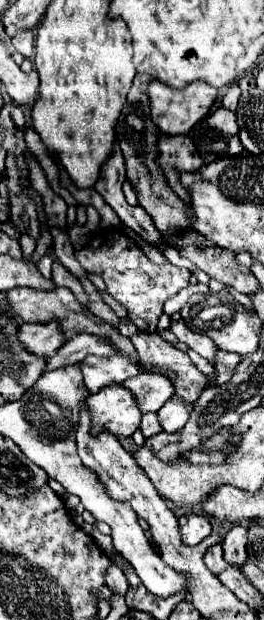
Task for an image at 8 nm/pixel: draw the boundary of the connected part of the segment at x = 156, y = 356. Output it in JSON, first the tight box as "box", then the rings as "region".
{"box":[130,331,206,401],"region":[[[138,331],[134,337],[130,337],[132,345],[138,351],[140,361],[146,365],[146,369],[158,367],[172,377],[172,383],[176,387],[176,395],[188,401],[196,401],[202,389],[206,387],[206,375],[196,369],[196,365],[190,361],[190,357],[164,341],[158,333],[144,333]]]}

